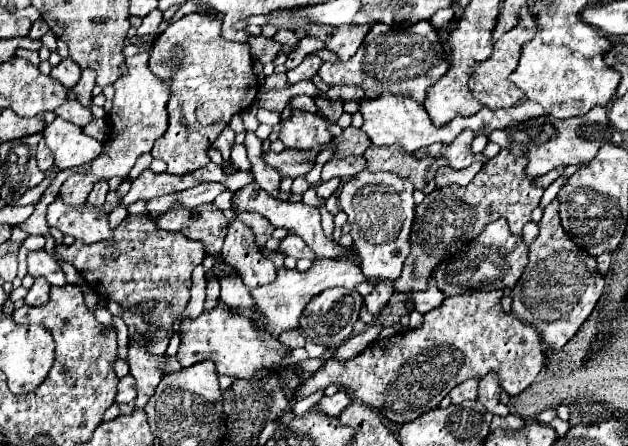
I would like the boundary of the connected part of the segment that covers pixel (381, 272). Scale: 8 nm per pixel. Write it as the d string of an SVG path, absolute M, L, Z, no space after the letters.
M361 172L347 180L339 192L339 206L347 214L351 224L353 246L361 260L361 270L365 278L387 280L375 282L373 292L365 298L365 304L371 314L379 314L387 300L391 298L393 282L401 276L405 258L409 256L409 236L415 218L415 202L413 202L413 186L409 180L399 178L389 172Z

